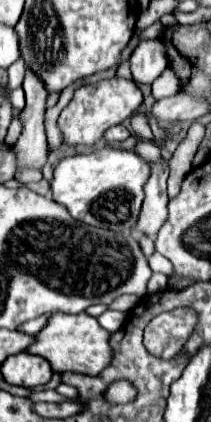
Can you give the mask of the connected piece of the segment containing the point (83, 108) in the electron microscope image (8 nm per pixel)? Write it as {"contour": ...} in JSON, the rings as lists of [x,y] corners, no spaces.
{"contour":[[[110,78],[98,84],[82,86],[74,92],[74,98],[58,116],[58,128],[62,130],[62,142],[68,146],[78,146],[78,144],[94,146],[96,142],[102,140],[102,134],[110,126],[116,126],[124,122],[126,118],[130,118],[132,114],[136,114],[140,104],[142,104],[142,92],[132,80]]]}

